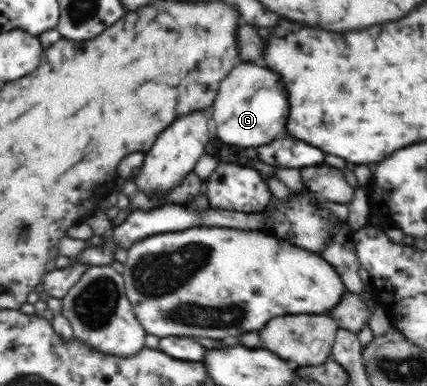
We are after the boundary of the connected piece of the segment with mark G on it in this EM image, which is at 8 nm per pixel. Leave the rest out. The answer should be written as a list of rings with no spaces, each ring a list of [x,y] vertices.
[[[240,62],[234,66],[230,73],[219,83],[216,101],[212,104],[213,119],[216,121],[218,137],[228,145],[240,145],[240,147],[260,147],[270,141],[274,141],[280,133],[286,129],[286,91],[278,87],[278,79],[274,79],[274,73],[266,67],[252,65],[252,62]]]

